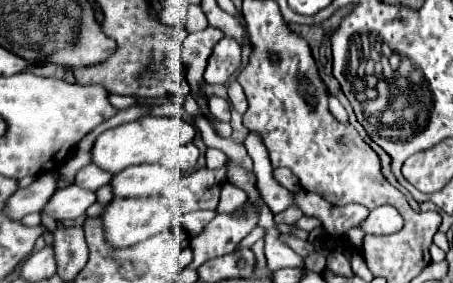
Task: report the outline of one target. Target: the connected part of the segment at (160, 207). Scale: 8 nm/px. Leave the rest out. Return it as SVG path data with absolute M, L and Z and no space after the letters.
M113 197L113 201L105 207L105 213L101 217L103 217L103 227L105 227L105 239L113 247L127 247L127 245L145 241L145 239L161 233L171 221L171 213L159 197L141 197L141 199Z

